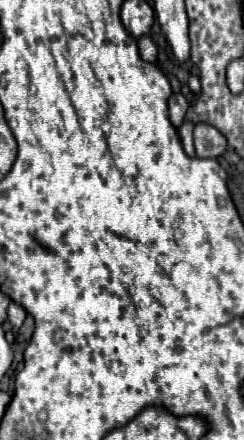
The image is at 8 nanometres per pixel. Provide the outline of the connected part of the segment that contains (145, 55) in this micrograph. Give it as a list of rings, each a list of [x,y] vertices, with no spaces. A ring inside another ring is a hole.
[[[144,35],[144,37],[140,37],[140,39],[138,39],[138,49],[140,49],[140,57],[142,57],[144,61],[150,61],[150,63],[154,63],[154,61],[156,61],[158,51],[156,51],[154,41],[152,41],[148,35]]]

